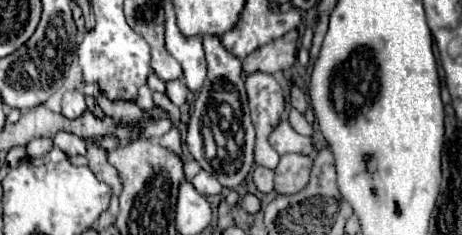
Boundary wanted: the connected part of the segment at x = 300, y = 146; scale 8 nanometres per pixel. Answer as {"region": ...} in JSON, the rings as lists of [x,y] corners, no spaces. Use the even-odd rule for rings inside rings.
{"region":[[[282,121],[278,123],[278,127],[270,133],[268,137],[270,145],[276,149],[278,155],[284,155],[284,153],[300,153],[300,155],[310,155],[314,151],[312,147],[312,139],[310,137],[304,137],[304,135],[298,135],[288,121]]]}

